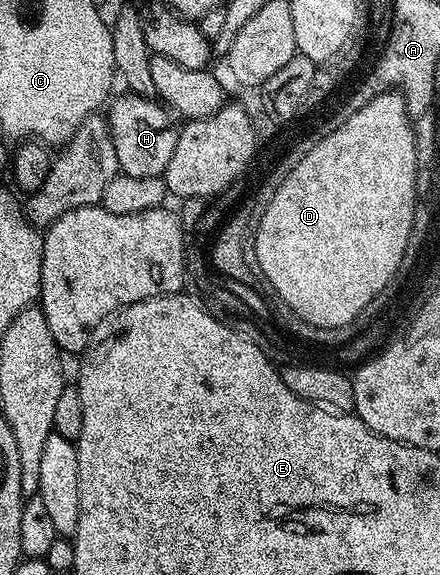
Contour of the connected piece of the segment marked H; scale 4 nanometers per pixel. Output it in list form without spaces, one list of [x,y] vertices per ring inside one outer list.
[[[116,95],[110,101],[111,109],[109,104],[105,112],[107,125],[111,127],[113,150],[117,150],[119,171],[133,178],[162,176],[169,166],[169,158],[173,158],[173,146],[177,146],[179,137],[179,128],[171,121],[172,113],[150,97],[122,95]]]

